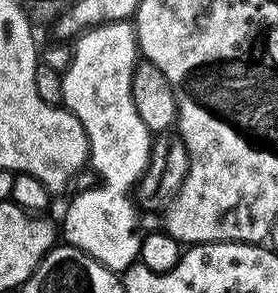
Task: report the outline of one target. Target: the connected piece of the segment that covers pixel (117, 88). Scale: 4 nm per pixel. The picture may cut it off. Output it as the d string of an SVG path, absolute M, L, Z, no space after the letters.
M130 20L126 21L105 21L102 25L94 25L92 29L84 29L79 34L73 45L71 62L69 67L64 71L63 75L63 103L62 108L68 109L78 121L83 124L83 130L87 133L87 147L89 150L90 168L95 168L95 173L103 182L95 185L92 189L87 189L84 193L79 193L71 201L71 206L67 209L67 214L63 217L63 225L61 221L61 237L66 244L77 247L81 251L85 251L93 259L97 259L97 263L101 263L106 269L111 269L117 274L125 272L130 265L139 261L139 248L144 239L144 234L139 233L139 213L135 210L135 205L131 202L131 185L135 185L143 177L143 172L147 169L147 164L151 161L151 141L153 135L145 127L145 123L141 123L141 115L137 115L137 103L133 99L133 74L135 74L135 66L139 64L141 54L139 51L139 42L135 40L135 26Z

